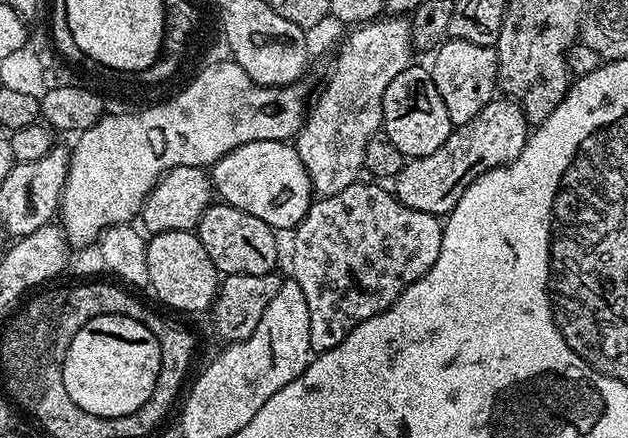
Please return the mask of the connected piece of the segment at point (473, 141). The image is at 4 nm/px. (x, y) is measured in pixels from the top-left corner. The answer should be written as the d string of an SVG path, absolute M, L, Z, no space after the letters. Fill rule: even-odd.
M494 97L474 119L456 124L452 133L447 137L447 141L443 141L443 145L439 145L435 153L427 153L427 157L406 162L404 169L397 174L395 180L396 197L400 203L411 209L419 209L423 213L431 213L438 217L448 216L453 206L456 205L457 198L474 179L479 178L484 171L508 165L515 157L519 157L530 134L531 124L526 119L525 110L522 109L520 103L512 97Z

